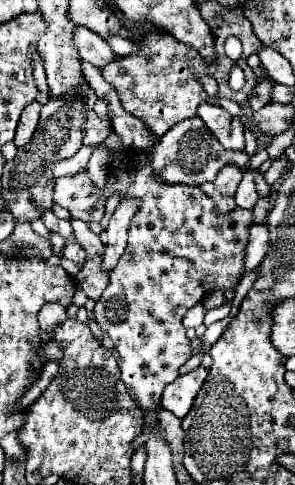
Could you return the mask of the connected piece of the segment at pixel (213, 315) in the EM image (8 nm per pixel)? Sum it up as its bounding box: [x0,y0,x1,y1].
[203,304,231,326]

